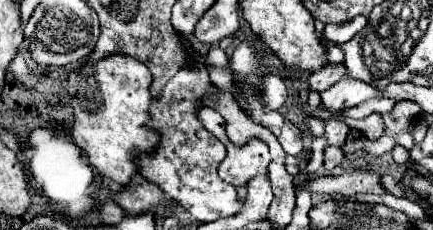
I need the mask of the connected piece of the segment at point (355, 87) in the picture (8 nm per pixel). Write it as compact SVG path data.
M343 78L341 82L335 82L331 88L321 92L321 102L323 108L331 116L341 116L345 110L377 96L377 90L371 88L365 82L357 82L351 78Z

